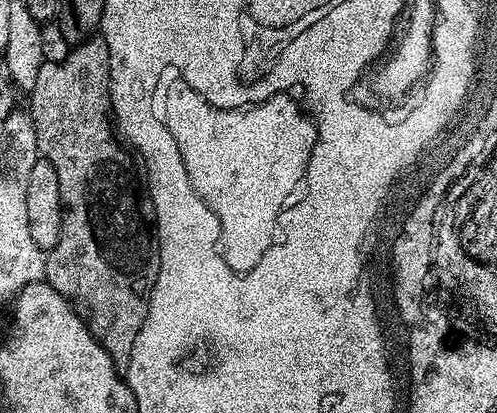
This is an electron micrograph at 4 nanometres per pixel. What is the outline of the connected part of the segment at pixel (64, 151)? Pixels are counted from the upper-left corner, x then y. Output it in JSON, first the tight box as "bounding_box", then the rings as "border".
{"bounding_box":[28,36,160,368],"border":[[[91,36],[85,42],[79,42],[71,49],[70,54],[63,62],[43,61],[36,75],[35,86],[28,91],[30,106],[28,113],[36,128],[36,140],[38,152],[56,168],[56,180],[60,180],[60,200],[62,201],[62,227],[60,228],[60,240],[46,254],[45,282],[64,300],[78,311],[80,320],[92,332],[92,336],[104,348],[104,352],[115,366],[125,368],[132,360],[132,348],[136,344],[136,336],[146,319],[146,313],[150,311],[150,293],[158,279],[158,265],[160,264],[160,252],[158,251],[158,232],[154,221],[154,205],[150,199],[149,190],[144,188],[144,170],[136,157],[135,151],[120,137],[116,129],[116,114],[110,105],[110,45],[100,36]]]}

